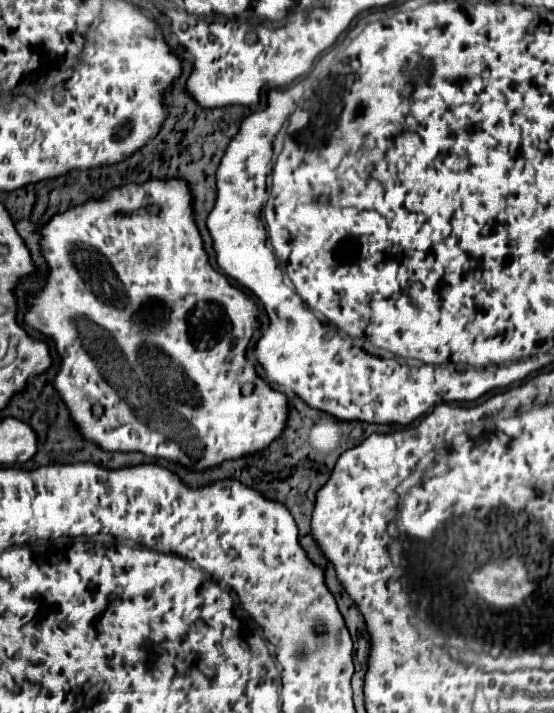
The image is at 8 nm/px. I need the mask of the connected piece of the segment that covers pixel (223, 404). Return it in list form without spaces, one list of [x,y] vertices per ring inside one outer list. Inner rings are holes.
[[[151,180],[151,182],[145,182],[145,184],[141,184],[141,186],[129,184],[129,186],[111,190],[103,200],[91,200],[91,202],[87,202],[87,204],[81,204],[81,206],[77,206],[77,208],[71,208],[71,210],[67,210],[67,212],[63,212],[63,214],[53,216],[53,220],[41,230],[41,238],[43,238],[43,250],[45,250],[45,258],[47,258],[47,262],[49,262],[51,272],[49,272],[49,282],[47,282],[47,286],[45,286],[41,292],[31,294],[31,300],[29,300],[29,302],[31,302],[31,314],[25,314],[25,322],[27,322],[29,326],[33,326],[35,330],[41,330],[45,336],[49,336],[49,338],[55,340],[57,352],[59,352],[61,358],[63,358],[63,366],[59,368],[59,374],[55,376],[55,388],[57,388],[57,392],[63,396],[63,402],[67,404],[67,408],[69,408],[69,412],[71,412],[71,418],[73,418],[73,422],[79,426],[79,432],[83,434],[83,438],[87,438],[87,440],[91,440],[91,442],[97,442],[103,450],[109,450],[109,452],[133,452],[133,450],[135,450],[135,452],[143,452],[143,454],[147,454],[147,456],[161,456],[161,458],[165,458],[165,460],[175,460],[175,462],[179,462],[179,464],[183,464],[183,466],[187,466],[187,468],[193,468],[193,470],[205,470],[205,468],[211,468],[211,466],[221,464],[221,462],[225,462],[225,460],[237,460],[239,456],[247,456],[247,454],[251,454],[251,452],[259,452],[259,450],[263,450],[265,446],[269,446],[275,438],[279,438],[279,432],[283,432],[283,420],[287,420],[287,398],[285,398],[283,394],[271,390],[269,384],[267,384],[263,378],[257,376],[255,368],[253,368],[251,362],[245,358],[245,348],[247,348],[247,344],[249,344],[253,332],[255,332],[257,326],[259,326],[259,324],[257,324],[257,306],[255,306],[239,288],[231,286],[229,280],[227,280],[221,272],[217,272],[217,270],[211,268],[211,264],[209,264],[209,260],[207,260],[207,254],[205,254],[205,250],[203,250],[203,244],[201,244],[201,234],[199,234],[199,230],[197,230],[197,226],[195,226],[195,220],[193,220],[191,194],[189,194],[189,188],[187,188],[187,184],[185,184],[183,180],[169,180],[169,182],[165,182],[165,180]],[[97,402],[101,404],[103,410],[97,410],[97,412],[95,412],[95,404],[97,404]]]

